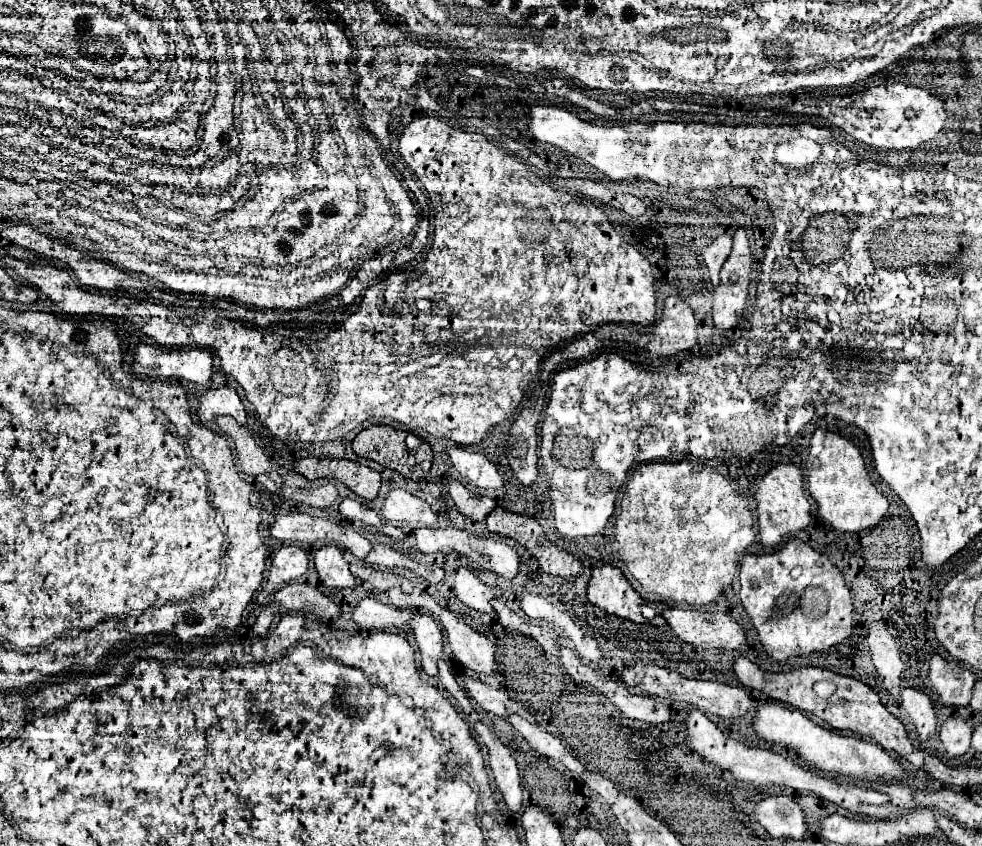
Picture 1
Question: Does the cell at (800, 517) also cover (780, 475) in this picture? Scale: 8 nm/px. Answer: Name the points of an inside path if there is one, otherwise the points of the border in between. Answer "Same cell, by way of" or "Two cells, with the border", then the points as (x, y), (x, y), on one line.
Same cell, by way of (790, 496)

